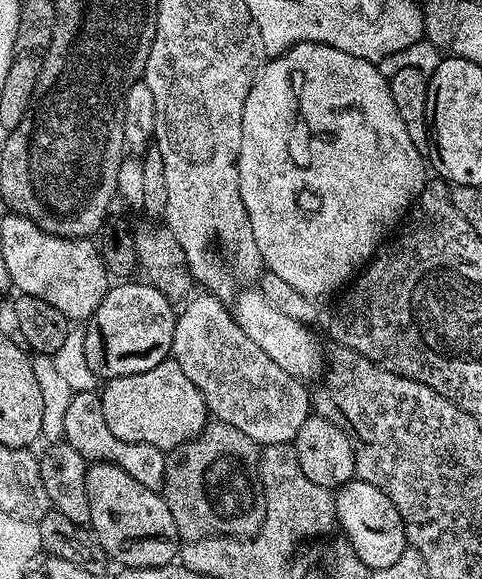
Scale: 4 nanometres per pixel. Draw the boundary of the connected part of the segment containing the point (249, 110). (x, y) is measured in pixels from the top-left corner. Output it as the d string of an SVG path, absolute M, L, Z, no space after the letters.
M313 39L301 41L298 45L271 56L262 66L262 71L254 81L252 91L248 91L248 99L244 103L242 146L238 156L240 195L244 199L244 211L248 211L248 223L252 223L252 235L256 238L256 247L262 256L263 266L305 297L319 299L318 297L326 297L329 293L337 294L379 252L380 246L395 232L396 226L417 201L418 194L428 180L422 156L423 150L412 143L412 135L408 135L408 127L404 127L404 119L400 119L400 111L396 111L396 103L392 103L390 82L381 74L375 62L348 55L337 47L321 45Z

